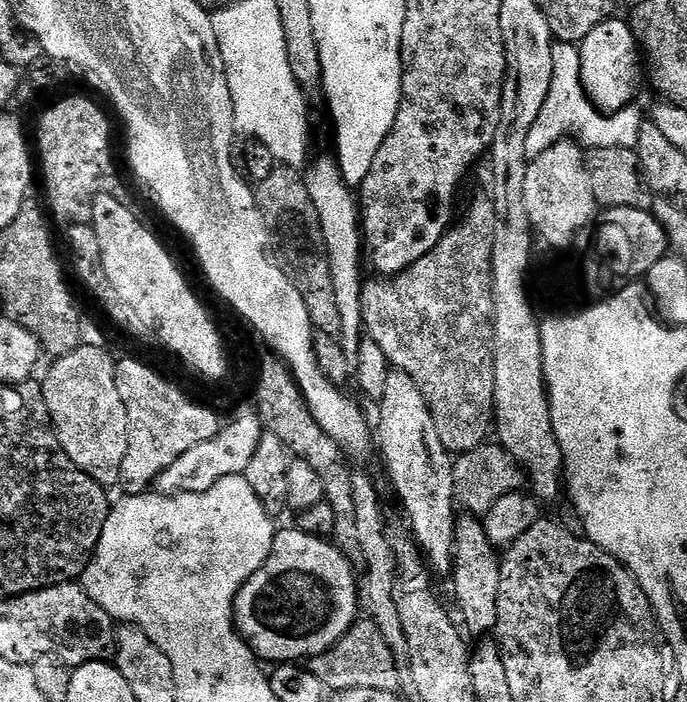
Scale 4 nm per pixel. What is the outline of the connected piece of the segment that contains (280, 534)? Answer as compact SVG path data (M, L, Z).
M295 526L277 531L272 539L272 553L266 562L247 582L236 596L234 619L237 629L248 647L261 661L300 662L322 654L358 619L362 608L362 596L358 591L358 572L352 569L353 561L345 556L335 543L323 536L311 536Z

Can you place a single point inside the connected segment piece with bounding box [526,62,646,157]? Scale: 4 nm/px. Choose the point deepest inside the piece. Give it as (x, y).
(568, 112)

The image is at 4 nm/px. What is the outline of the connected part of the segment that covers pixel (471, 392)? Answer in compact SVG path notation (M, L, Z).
M491 199L476 200L460 225L449 227L436 248L394 276L369 279L362 290L363 331L382 346L393 369L410 374L422 390L434 418L442 446L453 454L469 452L485 443L494 428L494 294L492 293L492 251L496 211Z

